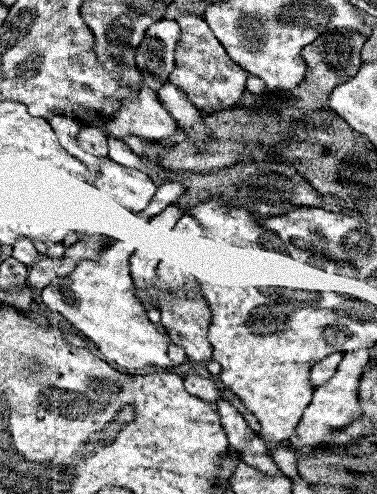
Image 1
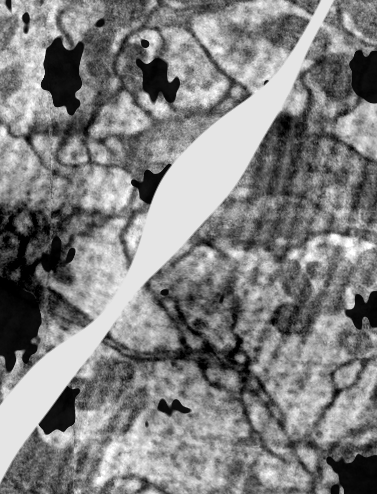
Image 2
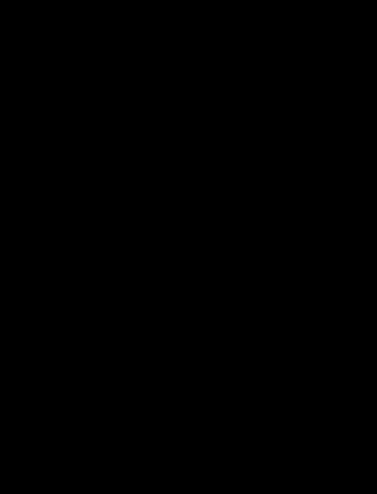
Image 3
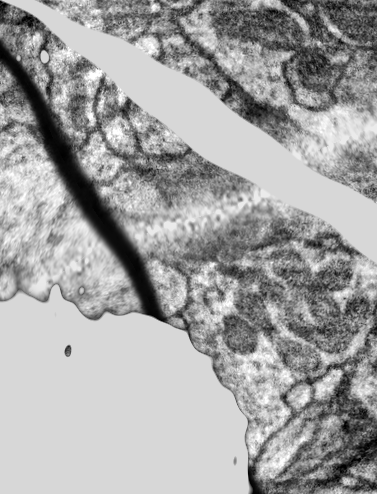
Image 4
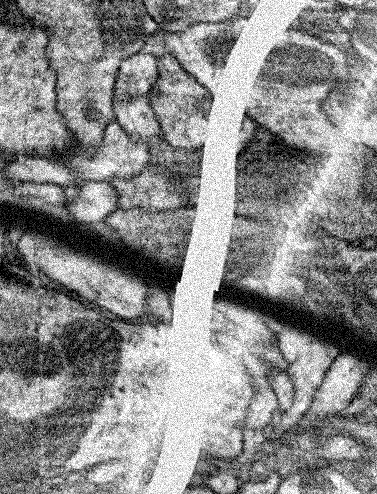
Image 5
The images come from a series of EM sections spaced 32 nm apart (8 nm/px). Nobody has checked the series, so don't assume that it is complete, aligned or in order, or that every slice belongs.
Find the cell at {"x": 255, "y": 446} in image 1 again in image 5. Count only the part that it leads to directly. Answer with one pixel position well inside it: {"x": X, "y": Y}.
{"x": 283, "y": 386}

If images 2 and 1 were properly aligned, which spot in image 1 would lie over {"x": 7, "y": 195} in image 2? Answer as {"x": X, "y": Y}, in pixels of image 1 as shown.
{"x": 7, "y": 228}

